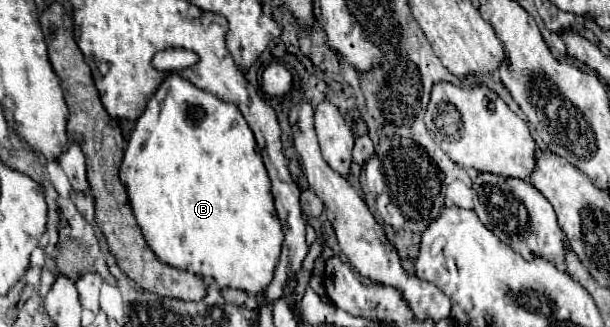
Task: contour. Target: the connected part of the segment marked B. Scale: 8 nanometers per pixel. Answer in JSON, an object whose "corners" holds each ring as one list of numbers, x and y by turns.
{"corners":[[176,73,168,75,164,79,164,83,158,87,158,91,154,93,154,97,148,101,140,119,136,121,136,127,134,127,134,131,128,139,126,151,124,151,124,161,120,167,120,179,126,185,128,199,130,199,132,211,136,215,136,221,142,229,142,235,162,263,172,265,172,267,182,269,182,271,190,271,190,273,200,275,200,277,212,277,220,287,242,289,248,295,260,295,270,285,270,281,274,277,274,269,276,269,278,259,280,259,284,231,282,231,282,223,280,223,276,209,274,209,274,197,270,193,270,179,268,179,266,167,262,163,262,155,258,151,258,145,254,141,254,133,234,103,220,101,218,97,194,87,190,81,182,79]]}

